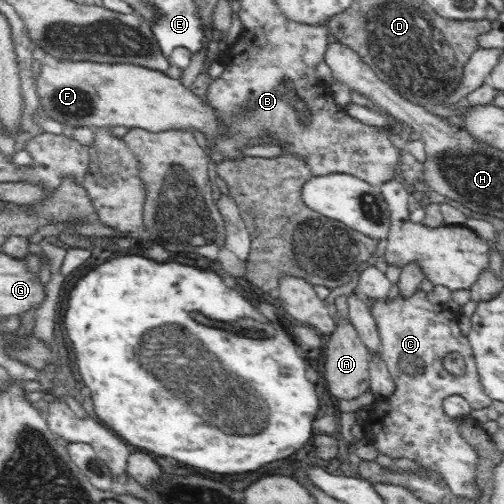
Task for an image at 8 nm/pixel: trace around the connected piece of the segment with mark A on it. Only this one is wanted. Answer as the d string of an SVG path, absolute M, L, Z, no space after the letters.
M335 317L336 326L330 337L326 338L326 364L324 374L328 380L328 390L338 398L357 398L370 389L370 354L360 339L358 329L349 318Z

